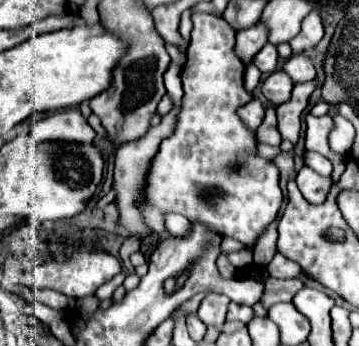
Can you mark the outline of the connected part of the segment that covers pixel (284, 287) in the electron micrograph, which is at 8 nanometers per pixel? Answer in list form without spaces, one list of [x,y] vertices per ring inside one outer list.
[[[269,277],[265,281],[265,293],[263,293],[263,305],[269,309],[271,305],[275,303],[287,303],[291,301],[297,291],[301,291],[305,285],[303,281],[299,279],[275,279],[275,277]]]

